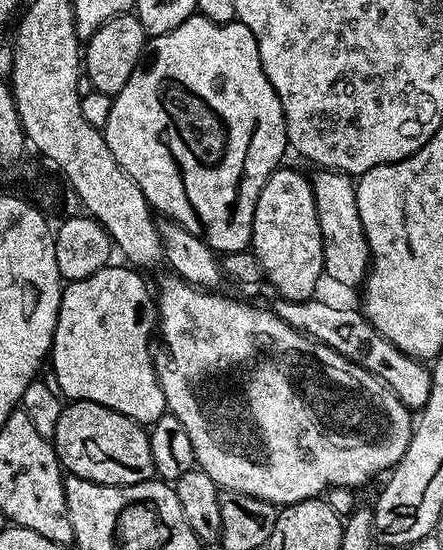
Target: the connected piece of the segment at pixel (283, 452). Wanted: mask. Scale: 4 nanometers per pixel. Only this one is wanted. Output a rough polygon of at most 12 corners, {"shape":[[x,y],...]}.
{"shape":[[166,274],[168,414],[218,488],[361,487],[415,415],[277,316]]}

